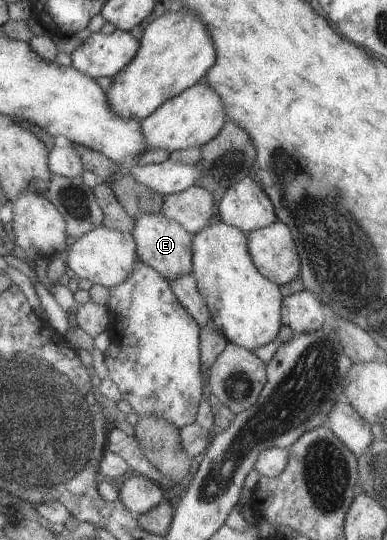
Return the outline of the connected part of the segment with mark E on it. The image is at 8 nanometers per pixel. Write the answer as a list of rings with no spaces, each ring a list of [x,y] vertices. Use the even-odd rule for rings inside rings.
[[[141,213],[135,220],[132,237],[137,245],[138,259],[156,270],[167,282],[185,274],[191,274],[192,236],[176,221],[162,213]]]

